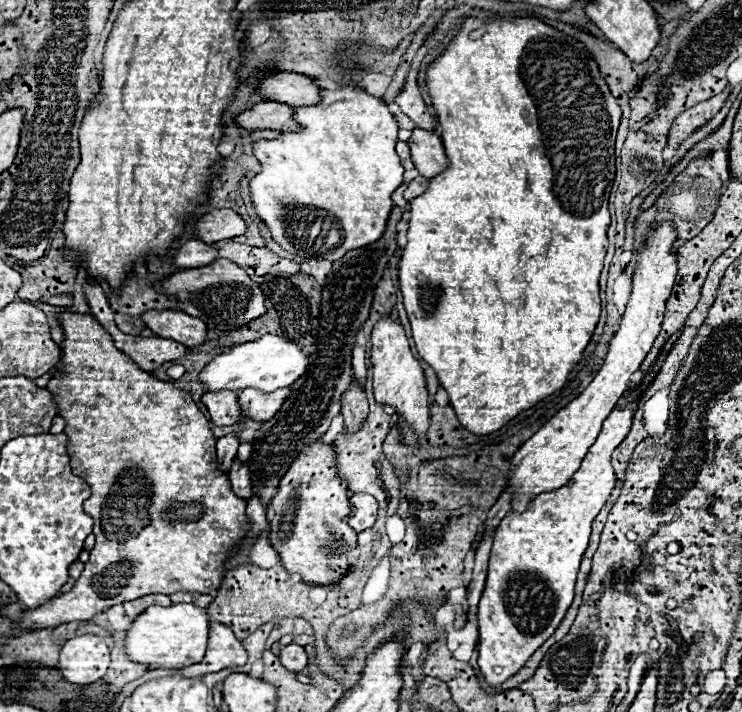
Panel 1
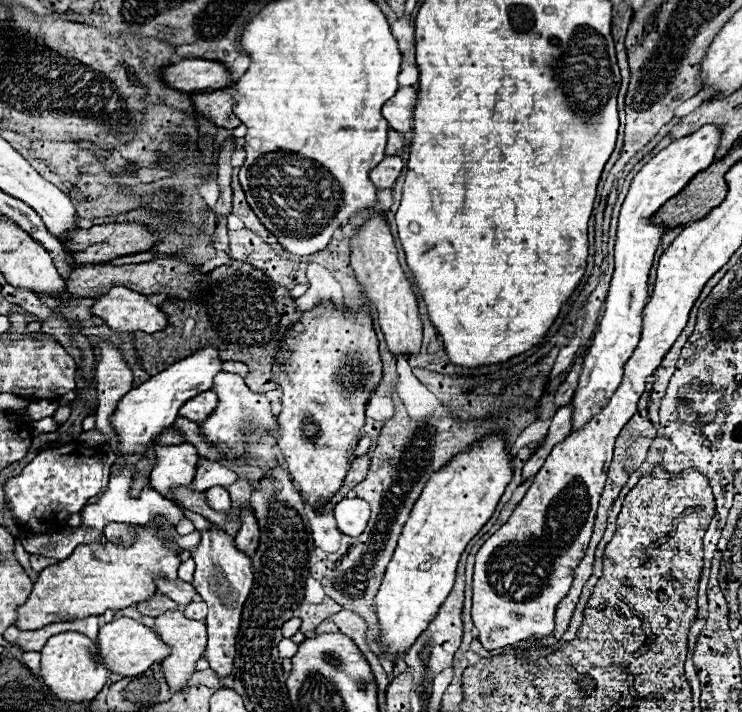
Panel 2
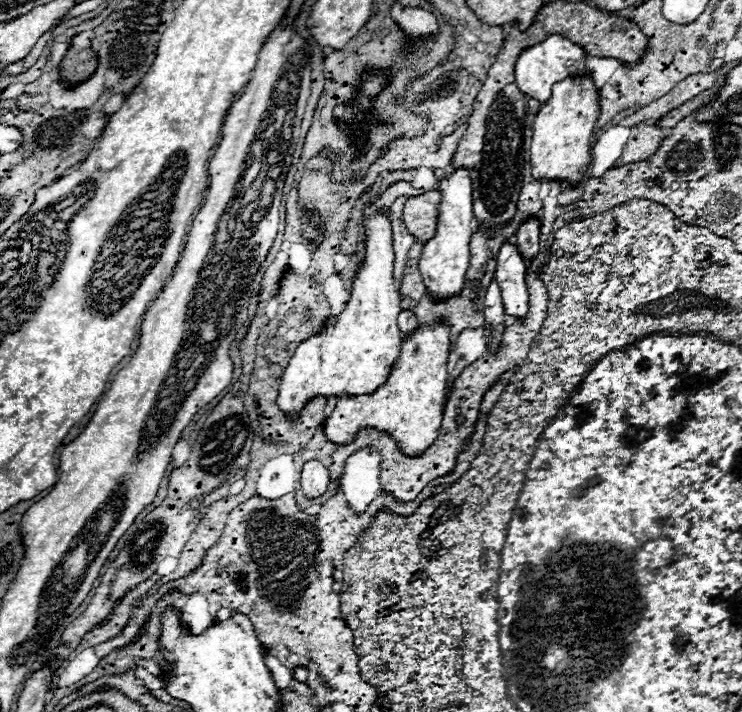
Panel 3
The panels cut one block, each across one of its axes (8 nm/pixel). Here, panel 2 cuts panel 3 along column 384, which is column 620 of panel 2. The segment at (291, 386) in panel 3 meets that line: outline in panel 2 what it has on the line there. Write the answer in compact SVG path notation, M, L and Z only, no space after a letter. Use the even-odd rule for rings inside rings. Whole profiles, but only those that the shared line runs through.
M706 124L690 136L674 140L670 146L660 150L650 162L642 166L642 170L634 176L628 196L620 210L618 236L616 236L616 270L612 276L610 292L606 298L606 312L600 320L600 328L592 340L592 346L586 354L582 376L578 388L574 392L574 420L572 430L582 428L590 416L600 412L602 404L610 400L614 388L618 388L622 380L622 368L640 340L640 314L648 300L648 272L654 262L656 246L660 244L660 236L664 228L658 224L650 224L650 216L670 198L684 190L684 186L702 170L706 170L714 162L714 154L720 146L722 128L716 124Z

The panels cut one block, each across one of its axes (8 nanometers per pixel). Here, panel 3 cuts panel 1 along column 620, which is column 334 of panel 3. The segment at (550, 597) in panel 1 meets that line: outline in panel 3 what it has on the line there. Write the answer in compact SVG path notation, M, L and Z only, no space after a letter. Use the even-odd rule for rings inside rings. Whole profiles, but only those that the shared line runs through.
M432 324L428 328L416 328L402 340L400 360L392 366L388 380L374 392L364 396L338 396L334 412L326 418L324 432L330 442L352 442L356 432L364 426L386 430L400 444L408 456L422 454L440 432L446 392L448 392L448 350L450 330L446 324Z

